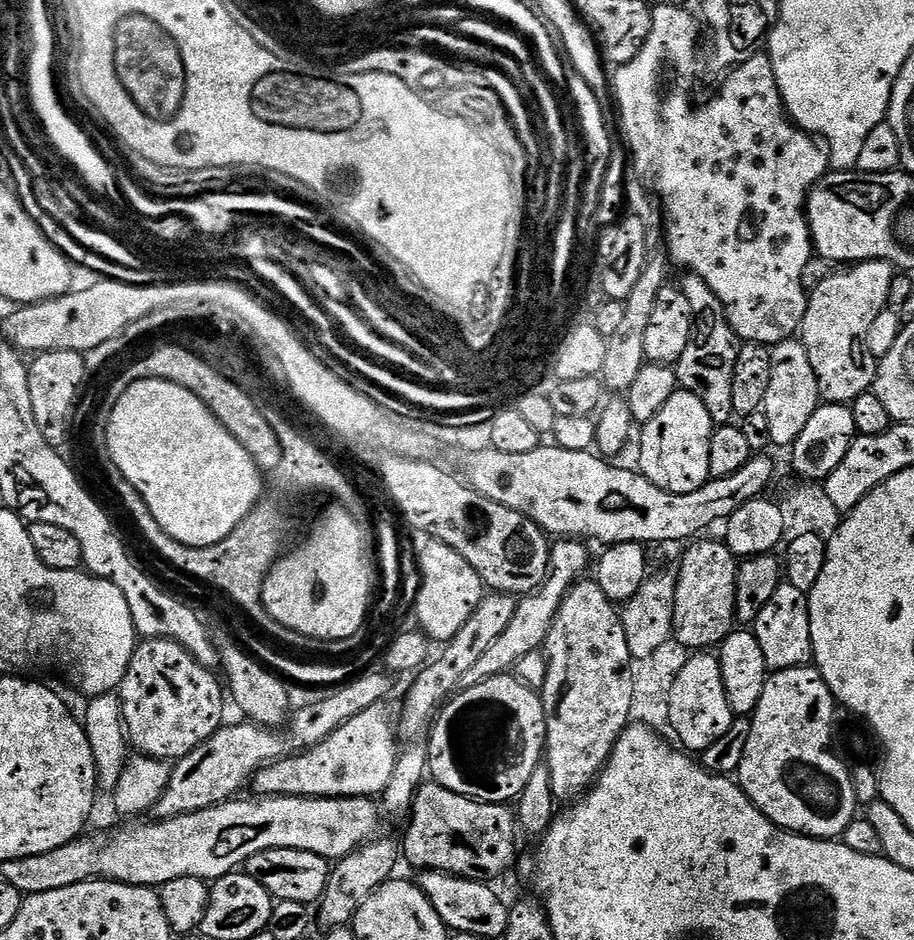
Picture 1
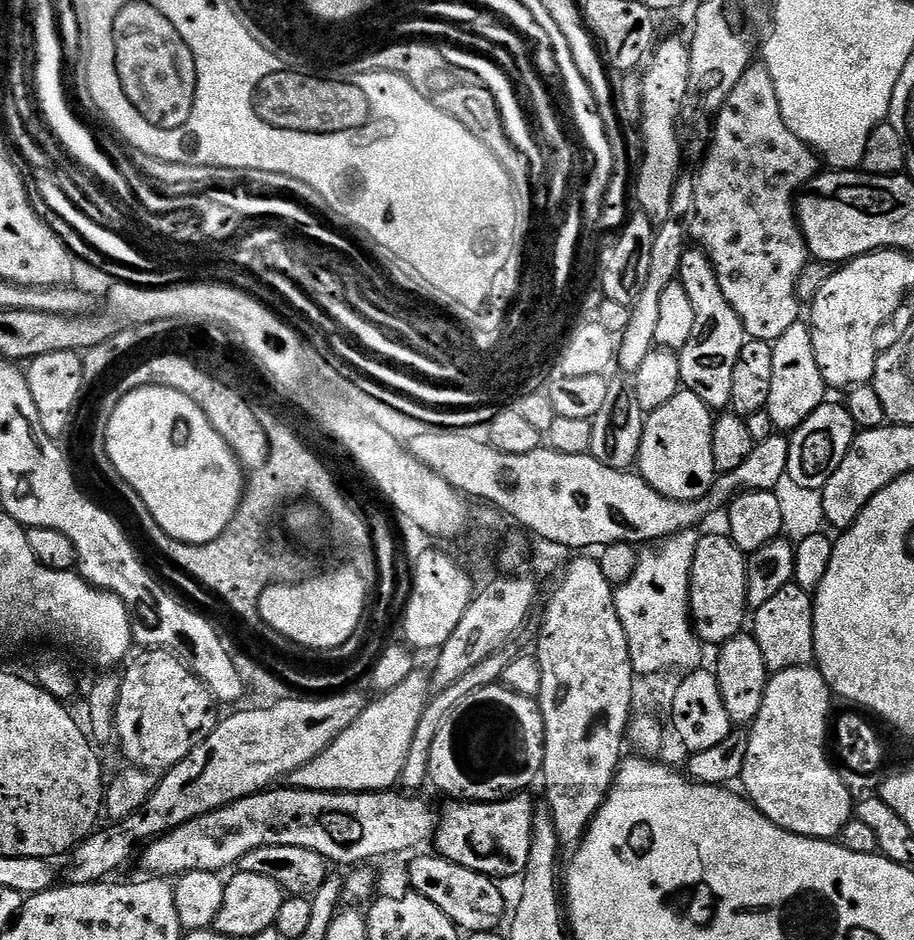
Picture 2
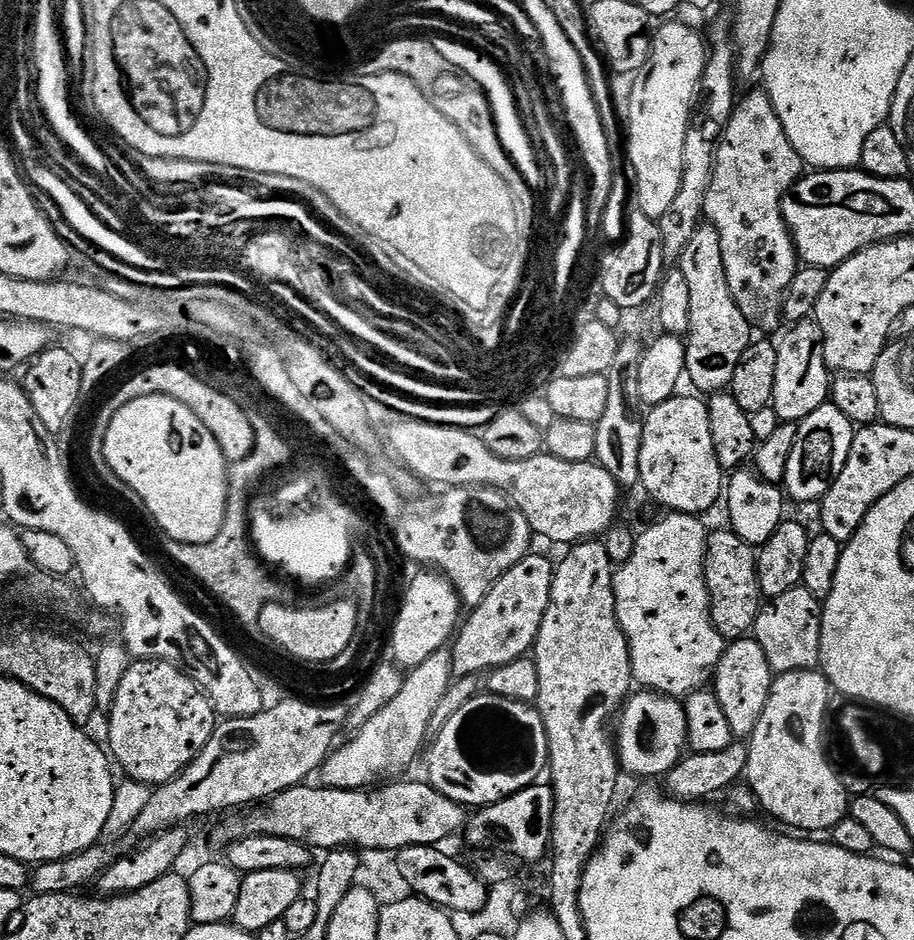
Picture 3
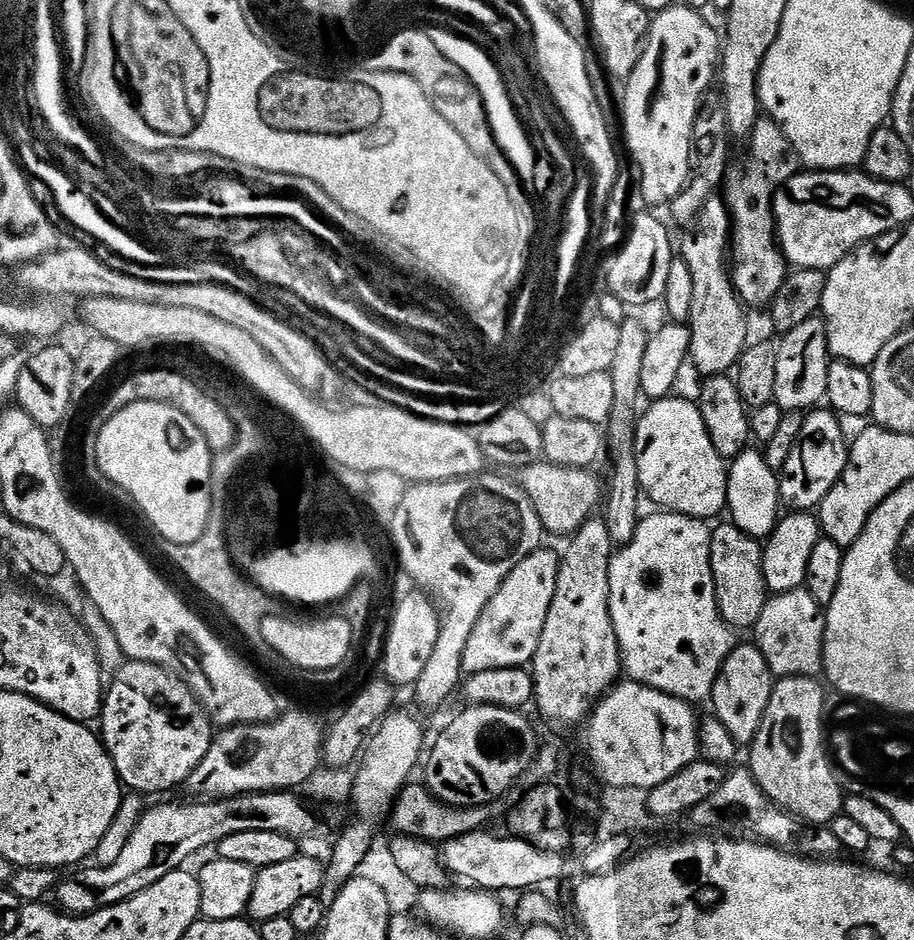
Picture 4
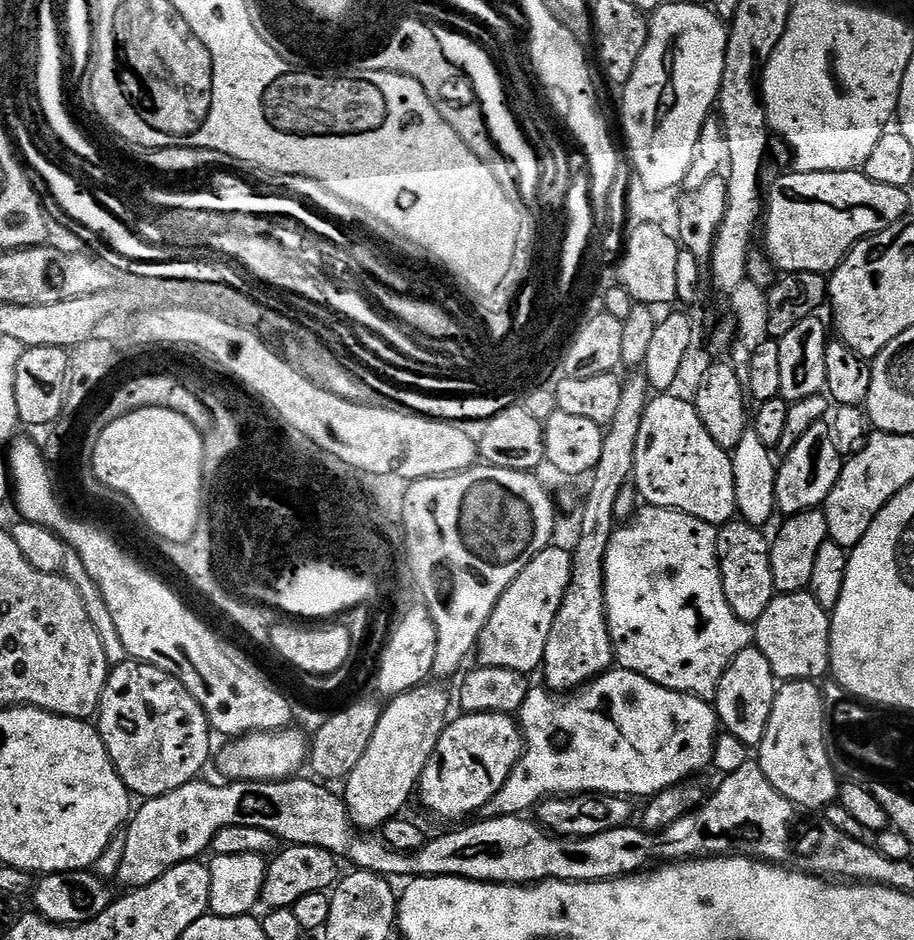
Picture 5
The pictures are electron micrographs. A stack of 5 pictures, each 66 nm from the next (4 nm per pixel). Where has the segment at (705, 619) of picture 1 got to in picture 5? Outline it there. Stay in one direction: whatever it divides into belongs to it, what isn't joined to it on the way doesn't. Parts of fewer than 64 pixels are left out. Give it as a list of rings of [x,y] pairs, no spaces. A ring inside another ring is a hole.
[[[733,518],[728,523],[719,525],[716,533],[716,556],[720,560],[720,577],[726,602],[730,602],[730,610],[734,610],[739,620],[750,625],[755,625],[756,620],[762,618],[766,606],[770,606],[770,602],[778,594],[770,566],[770,540],[760,532],[763,531],[757,525]]]

